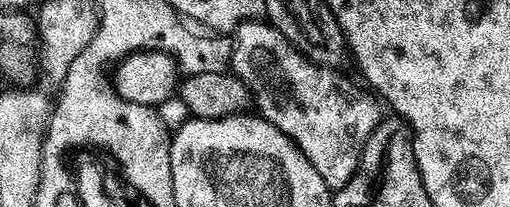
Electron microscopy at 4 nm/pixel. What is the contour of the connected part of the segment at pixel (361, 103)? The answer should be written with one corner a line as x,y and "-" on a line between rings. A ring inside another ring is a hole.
245,19
232,34
230,69
249,91
255,112
282,131
310,159
314,171
335,191
347,185
356,173
362,151
382,120
381,102
371,92
363,93
337,70
324,69
304,57
278,30
264,19

